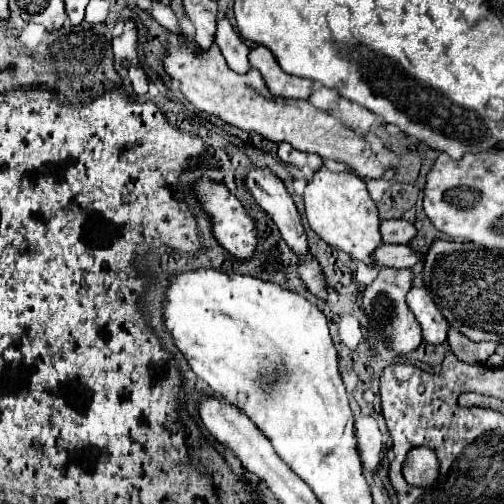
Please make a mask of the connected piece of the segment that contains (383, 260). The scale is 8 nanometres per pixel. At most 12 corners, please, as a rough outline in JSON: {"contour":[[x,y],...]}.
{"contour":[[381,245],[379,267],[413,267],[419,255],[411,245]]}

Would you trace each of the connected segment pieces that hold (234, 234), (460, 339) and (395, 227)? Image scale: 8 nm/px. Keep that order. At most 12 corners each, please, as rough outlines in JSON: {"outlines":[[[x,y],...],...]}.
{"outlines":[[[223,183],[195,195],[217,241],[237,259],[255,251],[255,225]],[[451,329],[447,343],[465,363],[486,365],[498,344]],[[411,221],[381,223],[383,243],[409,243],[417,235]]]}

